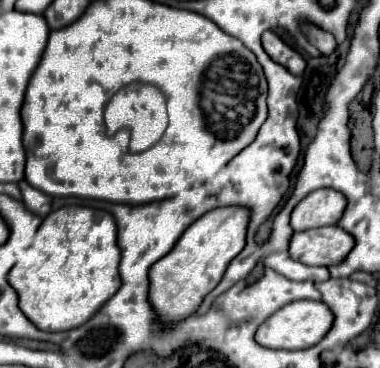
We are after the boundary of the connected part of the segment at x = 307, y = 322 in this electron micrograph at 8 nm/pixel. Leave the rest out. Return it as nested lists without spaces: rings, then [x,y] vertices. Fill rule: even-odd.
[[[292,301],[270,315],[256,331],[256,341],[268,349],[308,349],[320,343],[332,329],[334,313],[322,301]]]

